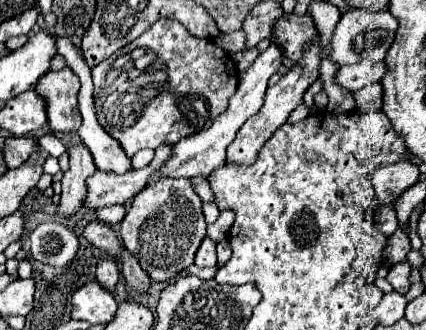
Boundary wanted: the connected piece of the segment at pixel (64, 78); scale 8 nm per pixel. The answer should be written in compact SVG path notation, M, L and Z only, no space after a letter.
M66 65L60 71L48 71L36 85L38 95L46 103L48 127L52 133L76 133L82 125L78 111L78 75Z

